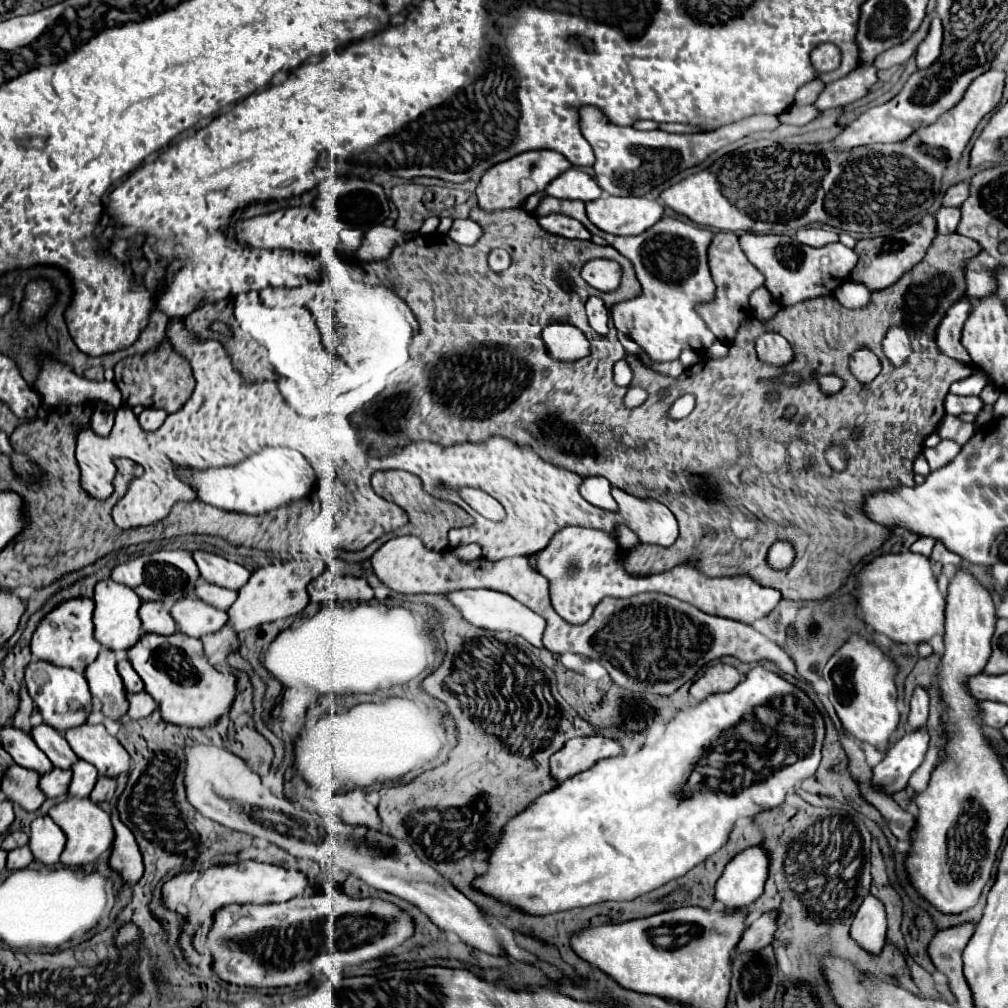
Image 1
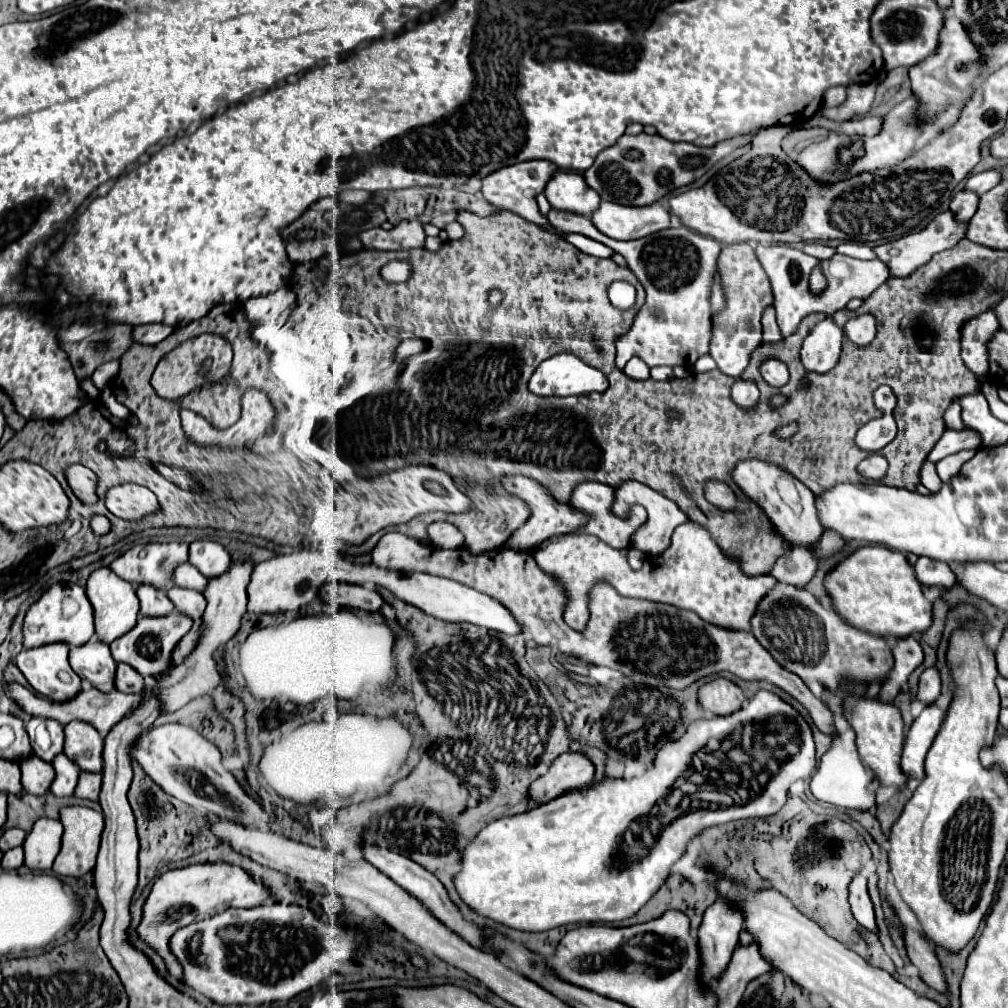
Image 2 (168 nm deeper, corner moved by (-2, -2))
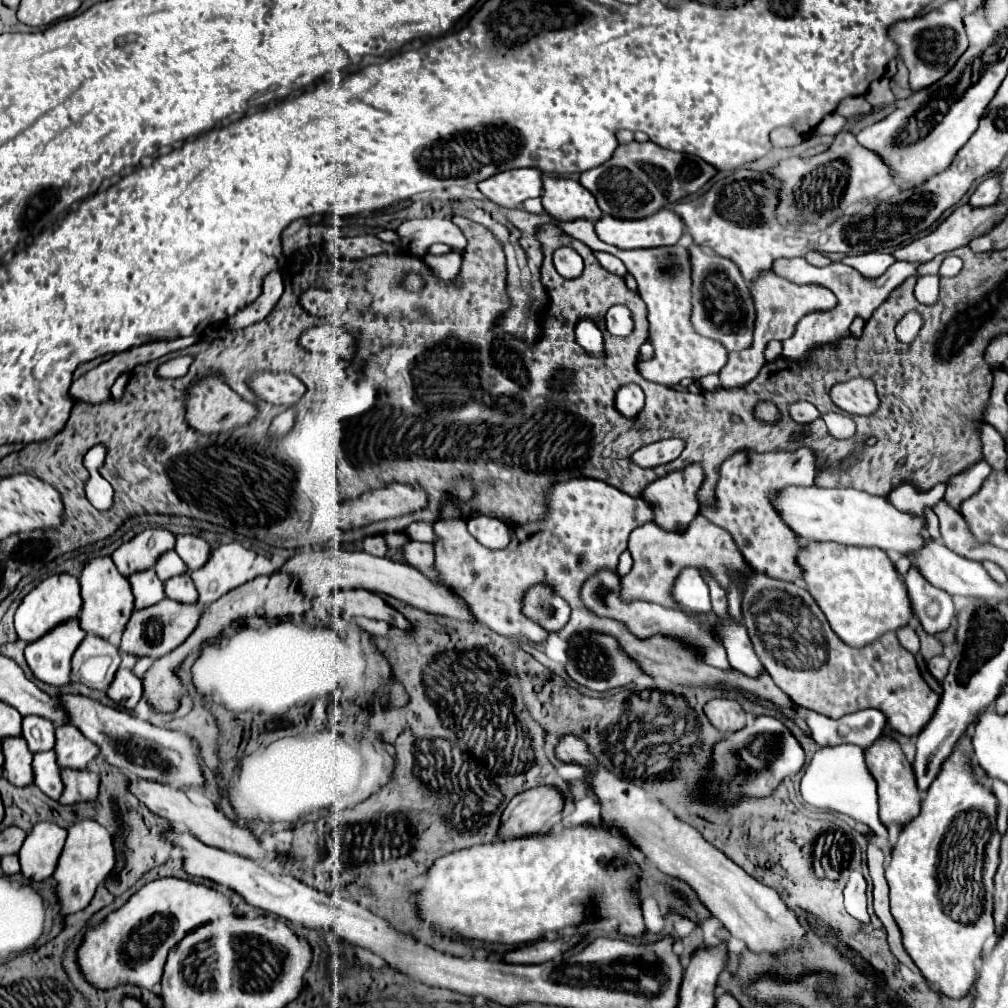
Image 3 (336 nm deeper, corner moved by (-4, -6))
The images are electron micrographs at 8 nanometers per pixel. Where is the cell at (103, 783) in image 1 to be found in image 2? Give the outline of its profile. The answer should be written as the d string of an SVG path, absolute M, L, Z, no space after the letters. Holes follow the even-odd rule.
M82 772L82 774L80 774L80 784L76 786L76 792L74 792L74 796L98 802L100 786L102 786L102 776L100 776L100 774L92 774L92 772Z

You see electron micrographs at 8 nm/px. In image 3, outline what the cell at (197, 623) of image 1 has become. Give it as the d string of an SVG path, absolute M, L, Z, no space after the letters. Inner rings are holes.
M186 572L168 578L164 582L164 592L172 600L182 600L182 602L188 602L188 604L196 602L196 598L198 598L198 594L194 592L194 584L192 584L192 580Z

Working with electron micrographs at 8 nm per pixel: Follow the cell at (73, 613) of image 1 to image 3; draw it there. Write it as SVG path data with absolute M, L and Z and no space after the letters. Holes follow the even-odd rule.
M70 574L56 576L54 582L40 582L34 590L30 590L24 600L20 602L16 614L14 614L14 626L18 632L18 638L24 642L34 642L40 636L44 636L50 628L58 626L60 622L66 622L70 618L78 618L78 612L82 608L78 578Z

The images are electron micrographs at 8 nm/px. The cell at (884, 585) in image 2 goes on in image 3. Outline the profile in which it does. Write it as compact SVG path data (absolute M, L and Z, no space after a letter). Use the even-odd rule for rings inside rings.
M830 542L804 544L796 554L806 590L848 646L866 646L878 636L908 624L910 600L892 562L880 548L856 548Z

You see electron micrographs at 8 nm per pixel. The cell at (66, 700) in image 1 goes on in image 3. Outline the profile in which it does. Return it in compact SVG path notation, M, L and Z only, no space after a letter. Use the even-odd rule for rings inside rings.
M66 620L26 646L26 662L36 678L52 686L70 682L70 658L86 632L78 620Z

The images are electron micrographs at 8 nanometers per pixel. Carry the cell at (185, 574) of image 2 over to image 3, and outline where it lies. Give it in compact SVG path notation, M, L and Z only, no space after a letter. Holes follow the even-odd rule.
M170 550L170 552L164 552L162 556L158 556L154 570L156 570L156 576L164 582L166 578L178 576L178 572L186 572L188 568L186 568L186 564L182 564L180 556L174 550Z

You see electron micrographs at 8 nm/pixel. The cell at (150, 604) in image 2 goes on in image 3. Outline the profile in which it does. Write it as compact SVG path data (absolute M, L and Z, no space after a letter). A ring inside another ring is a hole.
M142 570L142 572L134 572L128 576L132 594L134 594L134 608L146 608L150 604L156 604L158 600L164 598L164 588L162 582L154 576L154 570Z

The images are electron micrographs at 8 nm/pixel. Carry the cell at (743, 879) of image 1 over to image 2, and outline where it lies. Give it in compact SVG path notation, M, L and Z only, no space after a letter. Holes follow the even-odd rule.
M718 898L706 912L700 924L698 942L704 958L704 982L716 980L728 966L730 956L738 944L738 934L744 926L740 908L728 898Z

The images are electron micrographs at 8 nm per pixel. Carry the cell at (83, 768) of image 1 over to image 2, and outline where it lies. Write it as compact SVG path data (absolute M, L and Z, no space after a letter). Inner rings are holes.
M60 754L56 756L56 762L52 762L56 768L56 780L52 782L52 794L54 796L72 796L80 778L80 766L72 762L68 756Z

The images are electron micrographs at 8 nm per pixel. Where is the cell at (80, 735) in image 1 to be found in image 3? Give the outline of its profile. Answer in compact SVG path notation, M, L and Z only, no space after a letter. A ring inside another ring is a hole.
M64 724L56 728L54 752L60 768L84 770L88 762L98 754L98 748L94 748L94 744L90 744L90 740L86 740L78 728Z

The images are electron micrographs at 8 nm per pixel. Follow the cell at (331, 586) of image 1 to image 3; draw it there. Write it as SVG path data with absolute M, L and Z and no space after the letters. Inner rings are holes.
M338 590L332 596L332 604L336 612L346 616L364 616L382 620L400 630L412 630L412 624L400 612L388 606L378 594L368 590Z

